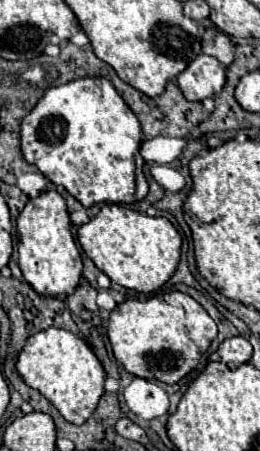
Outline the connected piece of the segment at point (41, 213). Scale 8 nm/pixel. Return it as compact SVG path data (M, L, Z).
M44 191L36 199L30 199L26 207L20 211L16 219L16 229L18 229L18 265L22 269L24 279L30 283L30 287L44 297L66 297L74 293L74 289L80 283L82 277L82 257L76 247L74 235L72 235L72 223L70 215L66 211L66 201L56 193L56 191Z

